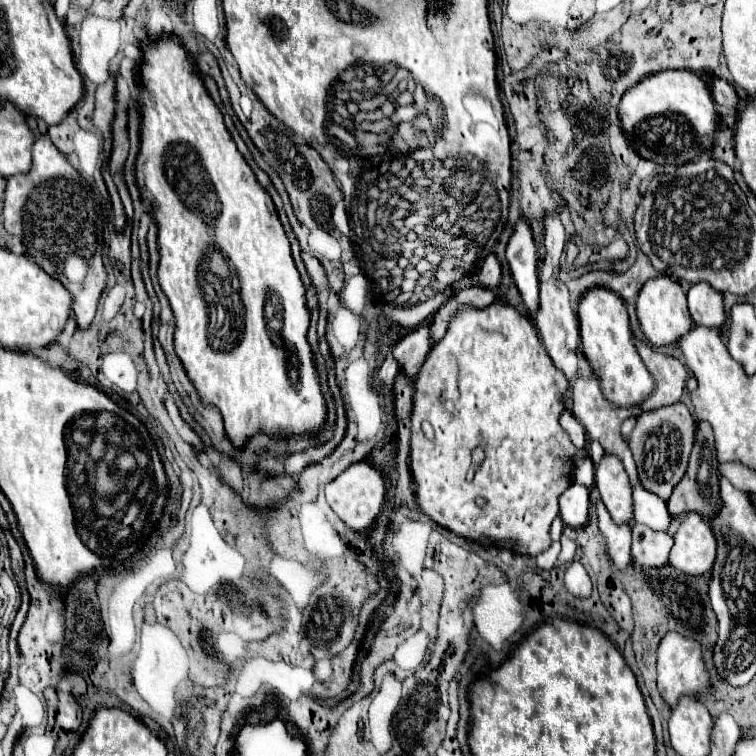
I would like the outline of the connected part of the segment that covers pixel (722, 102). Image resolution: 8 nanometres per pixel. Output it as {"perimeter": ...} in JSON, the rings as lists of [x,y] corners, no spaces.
{"perimeter":[[[712,80],[712,96],[716,100],[716,104],[720,106],[718,108],[718,114],[734,114],[738,110],[738,96],[736,96],[736,90],[734,86],[730,86],[726,80]]]}

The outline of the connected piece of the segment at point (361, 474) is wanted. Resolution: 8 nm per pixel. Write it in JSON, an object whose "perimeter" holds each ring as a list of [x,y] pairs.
{"perimeter":[[[364,460],[348,466],[336,480],[332,480],[326,486],[326,500],[328,500],[330,508],[346,522],[346,526],[350,526],[354,530],[368,530],[374,524],[376,516],[382,510],[384,494],[386,494],[384,476],[380,474],[378,468],[370,466]]]}

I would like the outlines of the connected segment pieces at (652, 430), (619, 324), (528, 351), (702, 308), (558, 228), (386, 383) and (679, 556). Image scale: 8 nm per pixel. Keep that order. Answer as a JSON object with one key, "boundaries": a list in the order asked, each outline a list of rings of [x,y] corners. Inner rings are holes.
{"boundaries":[[[[682,402],[656,408],[654,412],[644,412],[636,420],[636,428],[630,432],[626,442],[636,460],[640,484],[656,496],[660,496],[662,500],[668,500],[674,486],[680,482],[688,468],[688,458],[696,434],[696,422]]],[[[590,288],[578,306],[578,320],[580,320],[580,340],[582,352],[592,366],[592,372],[598,374],[598,382],[602,394],[620,408],[642,406],[642,402],[654,392],[654,378],[650,376],[648,368],[644,366],[632,338],[630,320],[626,306],[620,296],[610,290]]],[[[494,302],[482,310],[470,306],[460,308],[448,332],[432,346],[424,366],[414,378],[410,468],[418,488],[416,502],[420,510],[442,528],[468,540],[488,540],[498,546],[512,544],[510,548],[514,548],[514,552],[530,556],[546,550],[552,544],[550,524],[560,512],[558,498],[572,484],[574,464],[586,458],[586,450],[576,448],[558,422],[560,412],[564,412],[566,390],[568,380],[564,372],[554,366],[544,350],[534,324],[514,306]],[[434,406],[446,410],[448,422],[428,438],[422,422]],[[474,448],[484,450],[484,460],[478,468],[472,468]]],[[[704,282],[694,284],[688,290],[688,308],[690,308],[692,320],[698,326],[720,328],[724,324],[724,320],[726,320],[722,294],[716,292],[714,288],[710,288]]],[[[550,212],[544,220],[544,246],[546,250],[562,250],[566,244],[566,236],[564,236],[564,226],[558,218],[556,212]]],[[[398,339],[390,346],[389,352],[386,355],[386,360],[384,360],[384,364],[380,366],[380,370],[378,370],[378,380],[380,380],[380,386],[382,386],[384,390],[392,390],[392,382],[394,382],[396,374],[400,372],[398,362],[394,360],[394,356],[392,355],[392,350],[397,341]]],[[[690,512],[684,516],[678,532],[674,534],[674,546],[670,552],[670,566],[684,574],[702,576],[712,570],[716,560],[716,538],[710,522]]]]}

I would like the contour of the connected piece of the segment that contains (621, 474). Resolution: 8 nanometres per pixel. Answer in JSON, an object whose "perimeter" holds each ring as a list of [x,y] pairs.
{"perimeter":[[[606,454],[596,466],[596,486],[614,522],[634,522],[632,486],[628,482],[628,474],[622,462],[616,456]]]}

